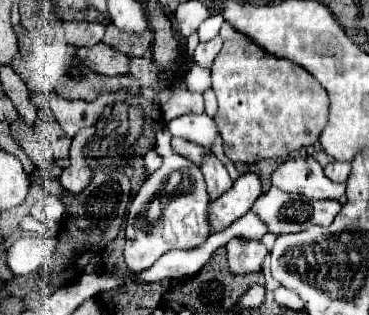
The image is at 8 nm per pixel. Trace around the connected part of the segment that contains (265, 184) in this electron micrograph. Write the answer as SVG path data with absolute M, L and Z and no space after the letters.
M268 160L268 162L256 162L256 164L252 164L252 166L236 166L236 168L238 168L240 174L254 172L254 174L260 178L260 182L262 182L262 192L268 192L270 186L272 186L272 182L270 182L272 172L274 172L280 164L282 164L282 160Z

